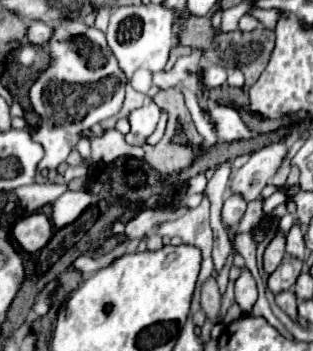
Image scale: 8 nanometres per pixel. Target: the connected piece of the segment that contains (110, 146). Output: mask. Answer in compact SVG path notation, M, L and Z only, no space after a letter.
M106 130L102 136L92 136L92 158L94 162L112 162L118 156L136 156L141 159L144 151L140 146L128 146L120 140L120 132Z

